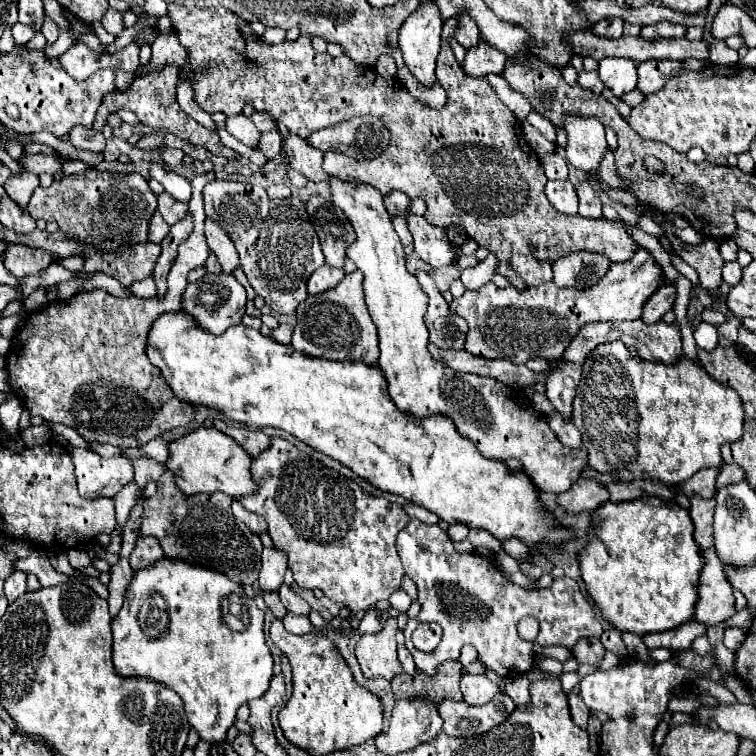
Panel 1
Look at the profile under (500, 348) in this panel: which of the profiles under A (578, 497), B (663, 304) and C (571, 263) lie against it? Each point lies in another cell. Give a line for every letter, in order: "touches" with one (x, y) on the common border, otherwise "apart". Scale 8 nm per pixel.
A: apart
B: touches (649, 298)
C: touches (584, 288)

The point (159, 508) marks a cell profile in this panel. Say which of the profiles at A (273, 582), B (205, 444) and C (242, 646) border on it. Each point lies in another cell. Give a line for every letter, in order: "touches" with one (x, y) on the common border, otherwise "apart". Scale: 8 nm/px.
A: touches (260, 563)
B: touches (198, 492)
C: touches (205, 566)

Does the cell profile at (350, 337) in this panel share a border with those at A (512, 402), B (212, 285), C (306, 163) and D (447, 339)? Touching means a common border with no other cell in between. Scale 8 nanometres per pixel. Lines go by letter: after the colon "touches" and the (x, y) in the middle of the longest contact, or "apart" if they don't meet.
A: touches (370, 314)
B: apart
C: apart
D: apart

